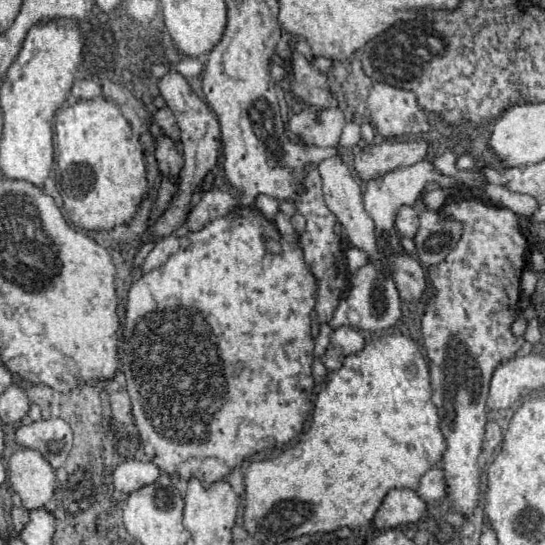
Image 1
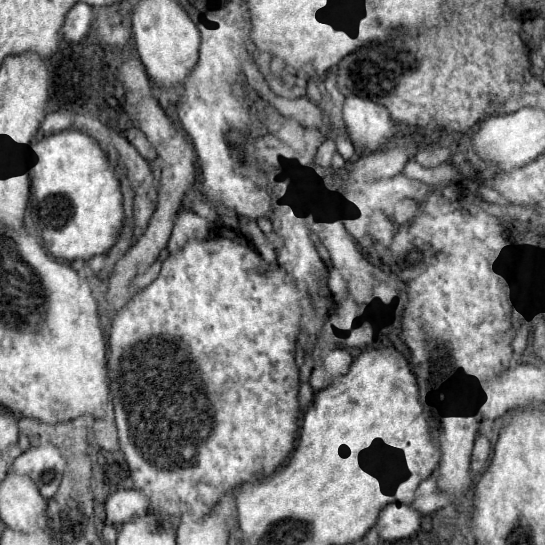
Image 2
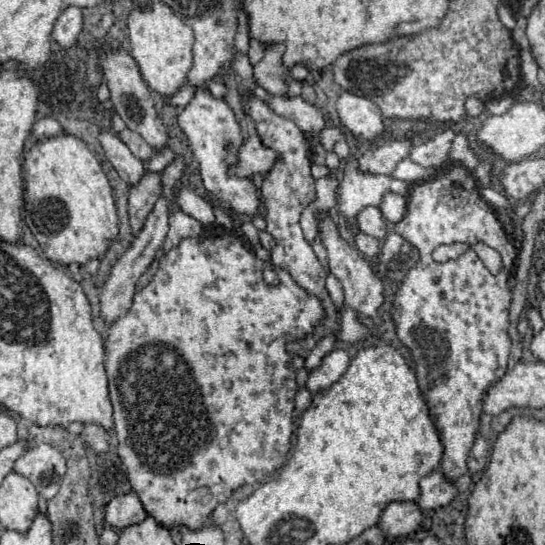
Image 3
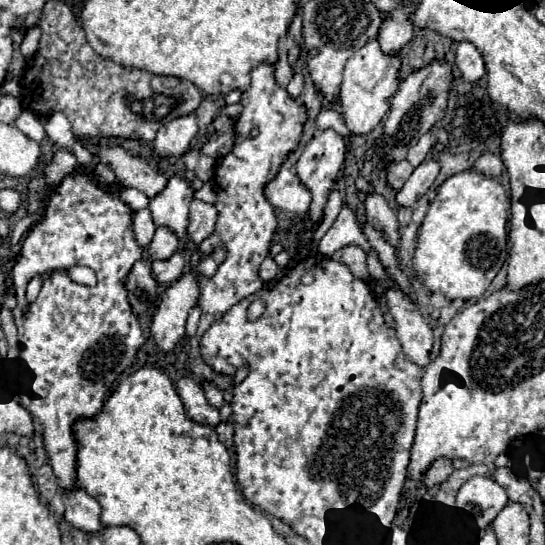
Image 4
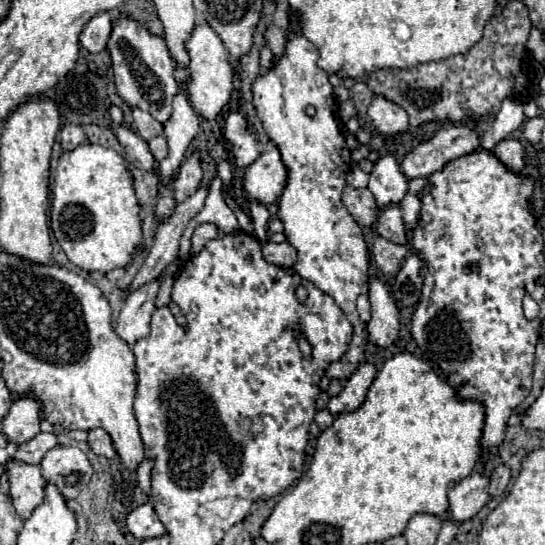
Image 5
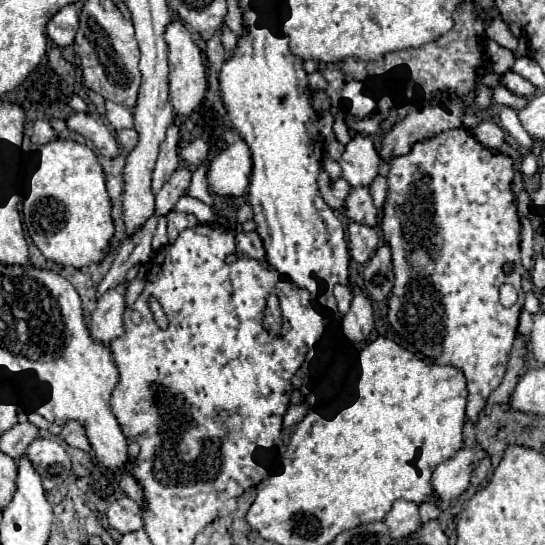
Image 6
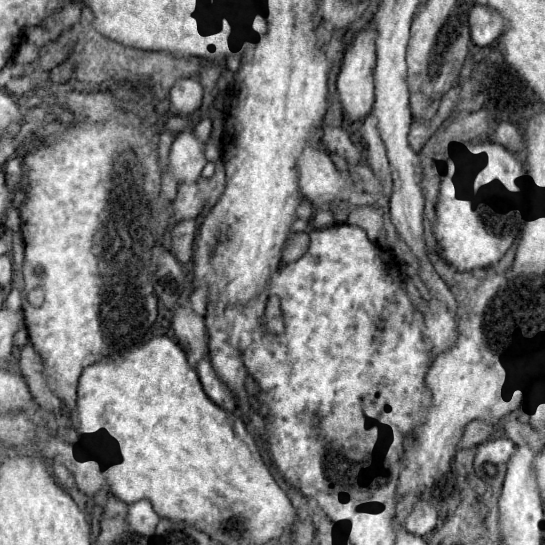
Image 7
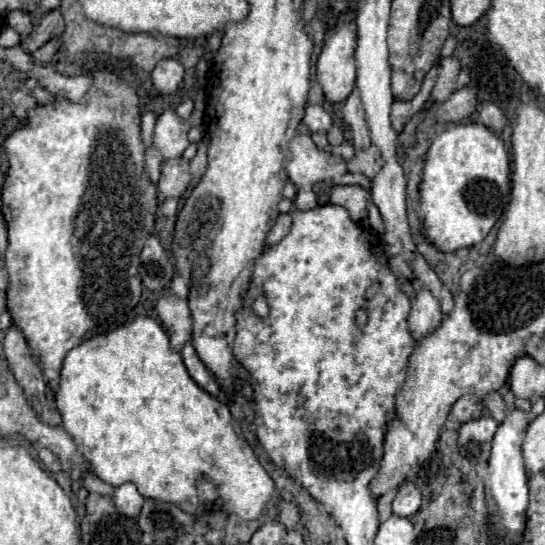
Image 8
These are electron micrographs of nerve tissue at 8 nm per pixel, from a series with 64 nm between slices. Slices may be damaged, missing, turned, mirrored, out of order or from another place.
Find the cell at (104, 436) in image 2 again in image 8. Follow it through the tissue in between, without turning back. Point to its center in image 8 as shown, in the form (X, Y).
(466, 408)

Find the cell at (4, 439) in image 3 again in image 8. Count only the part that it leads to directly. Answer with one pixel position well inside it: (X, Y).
(527, 379)

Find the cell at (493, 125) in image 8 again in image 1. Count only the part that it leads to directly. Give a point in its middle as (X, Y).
(88, 90)

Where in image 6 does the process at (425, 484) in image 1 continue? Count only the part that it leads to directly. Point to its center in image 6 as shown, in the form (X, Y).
(450, 479)

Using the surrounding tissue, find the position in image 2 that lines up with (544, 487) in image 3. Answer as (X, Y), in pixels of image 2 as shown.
(544, 490)

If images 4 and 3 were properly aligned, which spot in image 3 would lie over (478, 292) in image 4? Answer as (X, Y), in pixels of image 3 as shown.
(50, 258)

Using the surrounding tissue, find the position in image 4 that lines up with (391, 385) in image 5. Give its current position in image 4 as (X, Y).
(160, 397)

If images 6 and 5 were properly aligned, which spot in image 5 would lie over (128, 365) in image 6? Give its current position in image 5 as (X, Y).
(151, 373)

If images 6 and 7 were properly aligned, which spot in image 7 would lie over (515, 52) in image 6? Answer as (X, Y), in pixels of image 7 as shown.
(29, 52)

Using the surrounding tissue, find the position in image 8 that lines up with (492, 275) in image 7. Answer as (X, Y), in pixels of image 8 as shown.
(475, 254)

